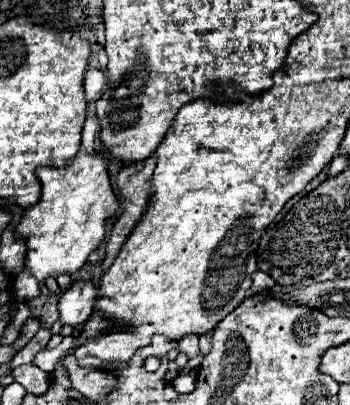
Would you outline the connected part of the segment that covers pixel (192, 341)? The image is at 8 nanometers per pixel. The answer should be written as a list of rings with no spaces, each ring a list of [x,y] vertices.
[[[185,336],[185,340],[179,340],[177,350],[181,354],[185,354],[187,360],[191,360],[191,358],[199,356],[199,344],[197,344],[197,340],[199,340],[199,336]]]

